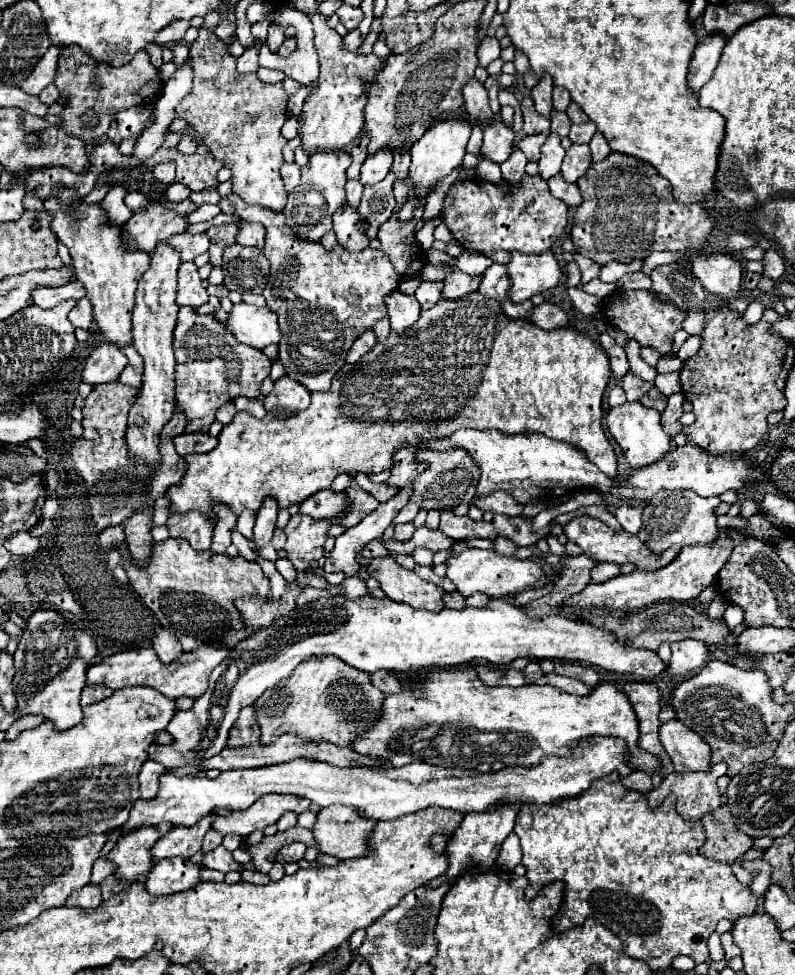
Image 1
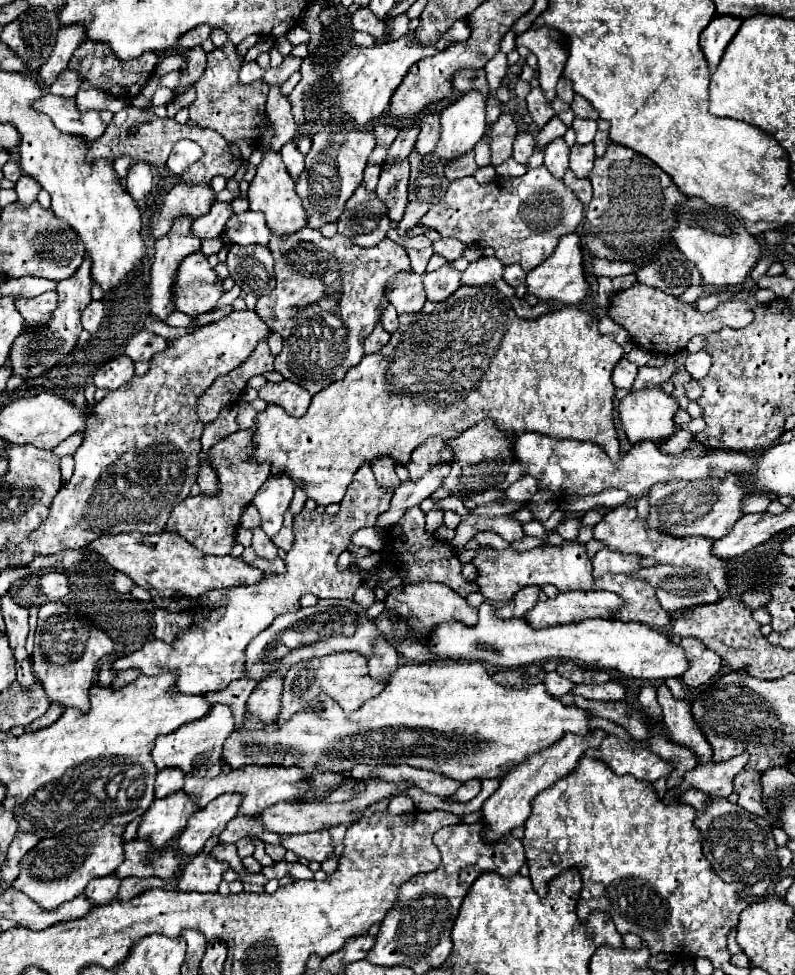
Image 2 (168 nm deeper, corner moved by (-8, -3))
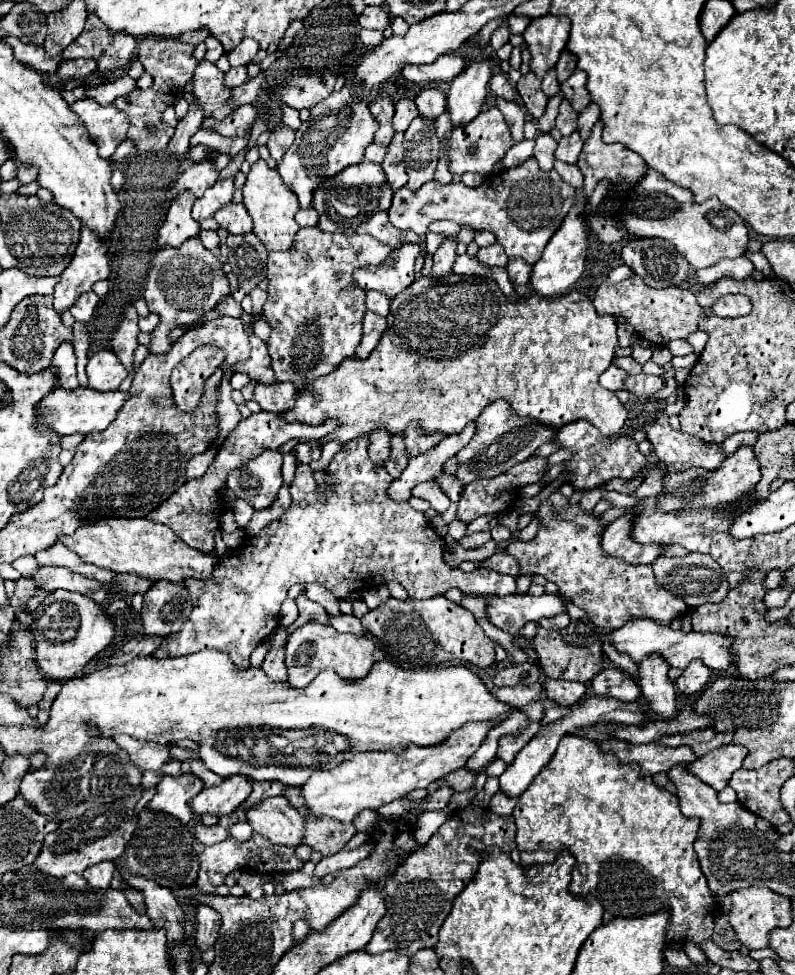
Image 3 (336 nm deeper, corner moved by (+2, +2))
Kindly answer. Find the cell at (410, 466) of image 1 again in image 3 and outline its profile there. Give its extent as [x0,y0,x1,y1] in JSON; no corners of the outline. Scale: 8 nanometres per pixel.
[404,423,446,457]

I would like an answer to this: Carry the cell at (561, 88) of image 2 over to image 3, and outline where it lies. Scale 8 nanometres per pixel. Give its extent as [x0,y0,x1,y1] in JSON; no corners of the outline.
[556,51,576,83]

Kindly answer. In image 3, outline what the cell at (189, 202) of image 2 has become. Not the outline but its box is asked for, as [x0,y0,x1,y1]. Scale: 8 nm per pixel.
[172,159,220,197]

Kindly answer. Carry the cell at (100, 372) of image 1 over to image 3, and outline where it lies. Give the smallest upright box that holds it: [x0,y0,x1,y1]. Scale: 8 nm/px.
[86,351,128,391]

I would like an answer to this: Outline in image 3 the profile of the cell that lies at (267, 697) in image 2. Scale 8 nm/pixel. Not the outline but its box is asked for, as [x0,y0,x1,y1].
[262,647,286,681]

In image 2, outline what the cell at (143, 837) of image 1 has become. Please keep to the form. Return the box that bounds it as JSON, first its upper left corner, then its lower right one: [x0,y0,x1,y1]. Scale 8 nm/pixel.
[136,792,198,848]

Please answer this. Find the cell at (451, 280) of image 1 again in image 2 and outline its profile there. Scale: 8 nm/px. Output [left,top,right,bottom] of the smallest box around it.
[462,256,504,286]

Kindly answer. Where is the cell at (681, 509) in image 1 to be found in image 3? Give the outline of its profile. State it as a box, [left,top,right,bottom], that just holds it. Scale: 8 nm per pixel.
[658,445,760,513]

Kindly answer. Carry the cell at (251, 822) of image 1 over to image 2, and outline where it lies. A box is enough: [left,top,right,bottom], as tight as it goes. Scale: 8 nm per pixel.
[258,780,406,834]

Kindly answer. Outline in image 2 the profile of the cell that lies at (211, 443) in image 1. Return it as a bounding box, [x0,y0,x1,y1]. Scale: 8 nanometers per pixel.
[166,430,270,556]

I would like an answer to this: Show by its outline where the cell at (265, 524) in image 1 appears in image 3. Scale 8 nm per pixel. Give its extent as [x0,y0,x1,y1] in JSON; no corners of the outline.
[226,451,282,509]

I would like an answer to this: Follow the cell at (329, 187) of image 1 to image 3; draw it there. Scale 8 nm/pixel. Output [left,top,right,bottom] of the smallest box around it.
[278,83,378,207]

